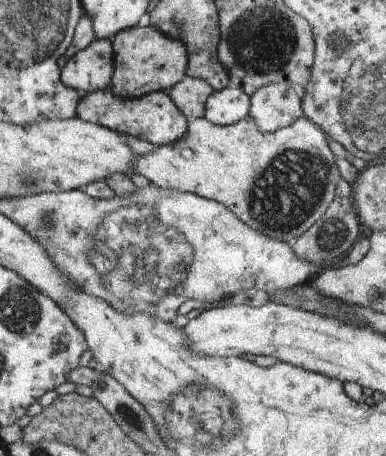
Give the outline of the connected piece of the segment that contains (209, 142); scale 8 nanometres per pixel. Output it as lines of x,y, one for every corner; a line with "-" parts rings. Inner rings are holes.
305,114
291,125
270,133
262,131
251,115
225,126
203,117
189,120
188,127
187,134
180,141
161,145
156,151
140,156
134,166
136,172
161,189
195,193
219,201
255,230
290,245
315,221
323,218
325,209
335,197
336,184
342,176
327,147
324,130
317,128
317,124

